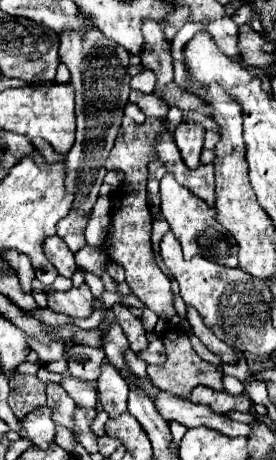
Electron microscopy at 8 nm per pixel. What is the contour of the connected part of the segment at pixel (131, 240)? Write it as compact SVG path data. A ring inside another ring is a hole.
M124 116L114 148L106 160L106 168L124 172L124 182L114 190L114 204L112 204L112 220L110 220L110 240L106 244L106 252L112 262L120 264L126 270L126 282L132 288L132 294L136 294L152 312L158 314L158 318L170 320L174 310L174 294L170 290L168 276L158 268L154 252L152 252L151 231L153 217L147 202L146 172L148 164L152 160L160 160L168 172L174 174L176 182L180 182L184 188L188 188L192 194L202 198L208 206L214 206L216 194L214 194L214 168L212 164L200 166L198 170L190 170L182 158L180 150L174 144L174 138L170 130L164 126L164 118L146 118L146 122L136 124L132 118ZM146 136L158 136L152 144L148 144Z

